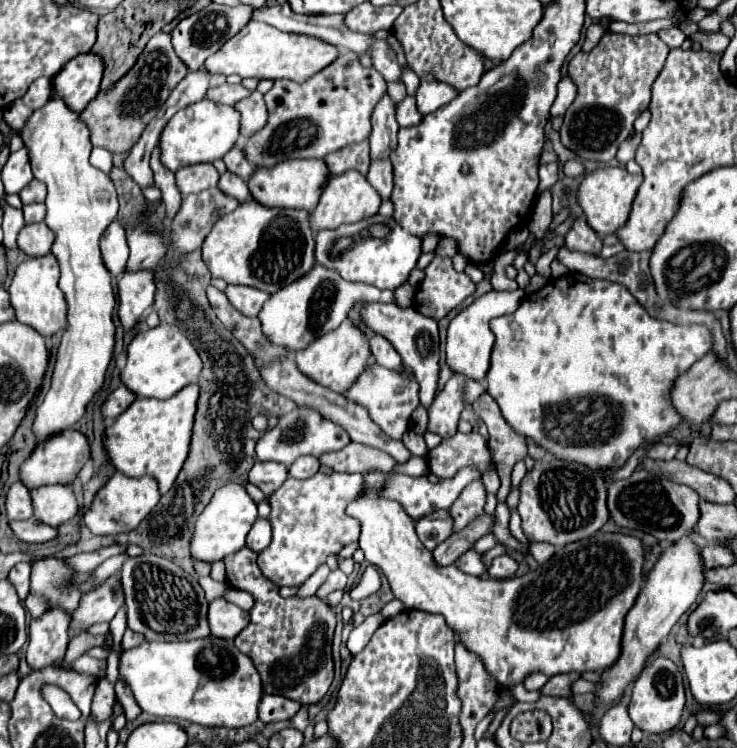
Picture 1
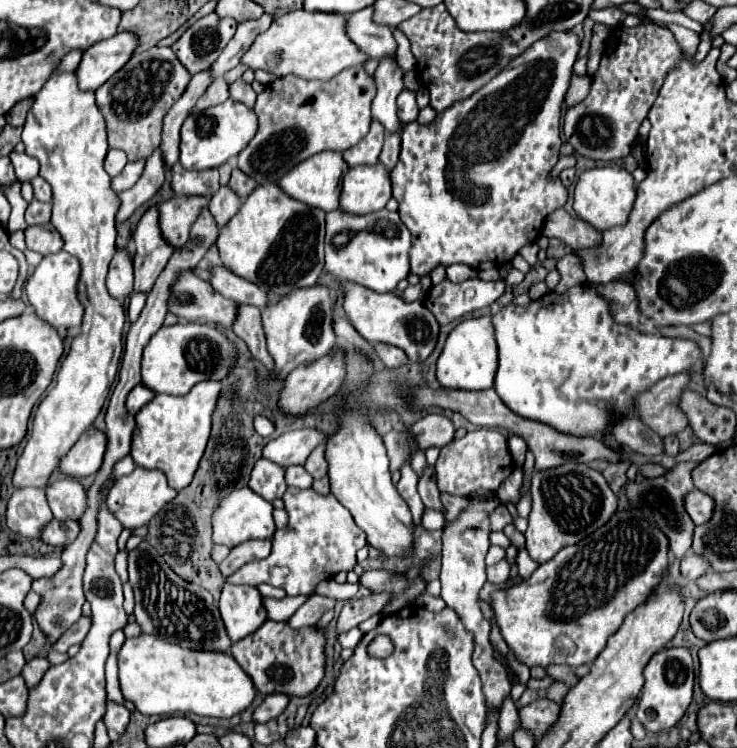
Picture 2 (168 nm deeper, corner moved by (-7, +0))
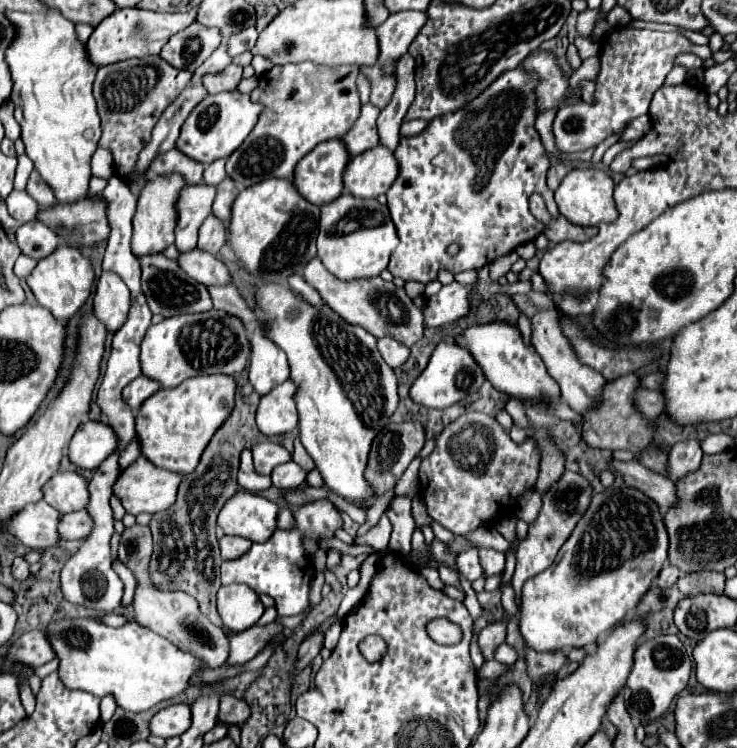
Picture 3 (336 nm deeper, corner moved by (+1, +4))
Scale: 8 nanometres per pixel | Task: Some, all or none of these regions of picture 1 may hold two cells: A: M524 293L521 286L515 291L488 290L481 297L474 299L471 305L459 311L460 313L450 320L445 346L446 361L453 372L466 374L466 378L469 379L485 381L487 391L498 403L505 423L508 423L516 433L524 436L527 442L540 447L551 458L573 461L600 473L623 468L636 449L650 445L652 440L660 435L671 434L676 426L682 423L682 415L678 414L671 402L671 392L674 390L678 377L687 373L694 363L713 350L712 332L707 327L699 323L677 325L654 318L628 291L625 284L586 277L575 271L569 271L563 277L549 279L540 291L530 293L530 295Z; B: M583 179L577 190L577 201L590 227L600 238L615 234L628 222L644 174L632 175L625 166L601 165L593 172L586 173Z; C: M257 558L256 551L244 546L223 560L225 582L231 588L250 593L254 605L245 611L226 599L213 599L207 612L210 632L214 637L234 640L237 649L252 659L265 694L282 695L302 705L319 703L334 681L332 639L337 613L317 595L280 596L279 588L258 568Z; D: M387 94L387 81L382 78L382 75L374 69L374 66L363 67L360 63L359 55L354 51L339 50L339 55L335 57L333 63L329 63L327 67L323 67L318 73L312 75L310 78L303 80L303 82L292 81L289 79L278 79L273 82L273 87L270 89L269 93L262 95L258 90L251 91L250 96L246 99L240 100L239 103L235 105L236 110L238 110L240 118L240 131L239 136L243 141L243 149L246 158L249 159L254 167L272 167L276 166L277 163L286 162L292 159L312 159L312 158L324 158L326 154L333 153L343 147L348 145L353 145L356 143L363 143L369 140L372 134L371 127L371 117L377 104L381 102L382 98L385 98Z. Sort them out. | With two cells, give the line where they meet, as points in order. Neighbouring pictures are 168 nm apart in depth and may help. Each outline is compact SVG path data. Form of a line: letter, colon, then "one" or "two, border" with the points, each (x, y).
A: two, border (525, 295), (512, 312), (495, 316), (488, 323), (494, 335), (494, 342), (484, 380)
B: one
C: two, border (249, 611), (247, 625), (234, 640)
D: two, border (264, 95), (263, 99), (268, 111), (267, 121), (259, 130), (244, 140)

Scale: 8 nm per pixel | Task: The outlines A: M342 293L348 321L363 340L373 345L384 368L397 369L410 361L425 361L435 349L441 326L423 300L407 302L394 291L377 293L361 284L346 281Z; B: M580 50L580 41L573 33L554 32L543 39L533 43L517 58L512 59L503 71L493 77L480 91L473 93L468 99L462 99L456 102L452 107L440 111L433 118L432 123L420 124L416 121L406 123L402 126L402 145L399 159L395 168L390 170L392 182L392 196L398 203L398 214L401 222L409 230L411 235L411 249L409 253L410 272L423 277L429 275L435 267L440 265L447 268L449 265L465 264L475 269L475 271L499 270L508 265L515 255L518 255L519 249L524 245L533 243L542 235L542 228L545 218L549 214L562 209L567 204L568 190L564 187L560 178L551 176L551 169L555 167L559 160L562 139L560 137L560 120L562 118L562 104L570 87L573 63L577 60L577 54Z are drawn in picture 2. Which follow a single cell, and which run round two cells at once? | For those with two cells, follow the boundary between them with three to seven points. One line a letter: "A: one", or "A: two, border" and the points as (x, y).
A: two, border (373, 345), (376, 342), (393, 344), (400, 348), (410, 360)
B: one

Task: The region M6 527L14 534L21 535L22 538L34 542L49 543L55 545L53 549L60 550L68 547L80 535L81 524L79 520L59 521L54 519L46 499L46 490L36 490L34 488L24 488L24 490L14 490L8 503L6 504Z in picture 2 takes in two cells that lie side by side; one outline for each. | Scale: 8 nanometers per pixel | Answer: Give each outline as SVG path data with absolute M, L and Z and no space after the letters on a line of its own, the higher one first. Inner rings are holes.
M14 490L6 504L6 527L22 538L39 542L41 532L54 521L46 490Z
M54 519L52 523L45 526L44 531L41 532L40 541L55 545L53 549L60 550L68 547L80 535L81 524L79 520L59 521Z

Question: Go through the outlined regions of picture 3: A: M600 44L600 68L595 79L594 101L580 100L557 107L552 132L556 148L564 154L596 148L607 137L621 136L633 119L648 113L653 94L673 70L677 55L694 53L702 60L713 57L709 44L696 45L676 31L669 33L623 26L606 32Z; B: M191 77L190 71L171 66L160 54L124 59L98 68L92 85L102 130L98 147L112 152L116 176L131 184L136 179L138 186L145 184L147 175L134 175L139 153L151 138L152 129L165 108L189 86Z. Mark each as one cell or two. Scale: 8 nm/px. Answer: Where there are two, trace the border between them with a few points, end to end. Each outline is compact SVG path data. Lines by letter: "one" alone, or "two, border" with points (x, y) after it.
A: one
B: one

